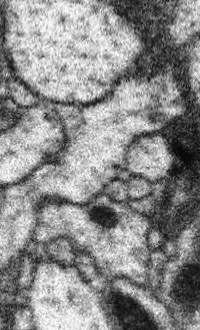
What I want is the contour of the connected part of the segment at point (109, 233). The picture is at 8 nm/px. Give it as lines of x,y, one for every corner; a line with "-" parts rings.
104,194
84,207
66,202
44,206
34,240
44,245
54,240
68,240
74,253
86,254
94,260
96,273
100,273
104,281
124,278
136,285
149,287
151,251
146,237
152,227
148,216
132,212
127,202
114,203
109,195

